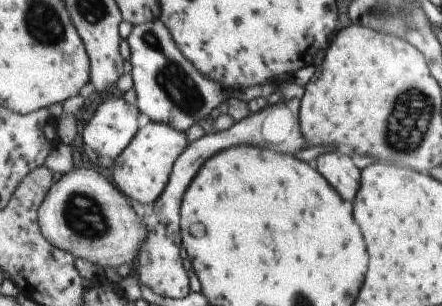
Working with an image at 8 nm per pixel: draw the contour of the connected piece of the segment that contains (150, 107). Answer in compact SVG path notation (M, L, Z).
M160 18L134 26L127 41L137 94L135 105L151 121L169 123L177 130L187 132L193 124L206 122L209 114L229 97L228 90L199 73L184 56Z

